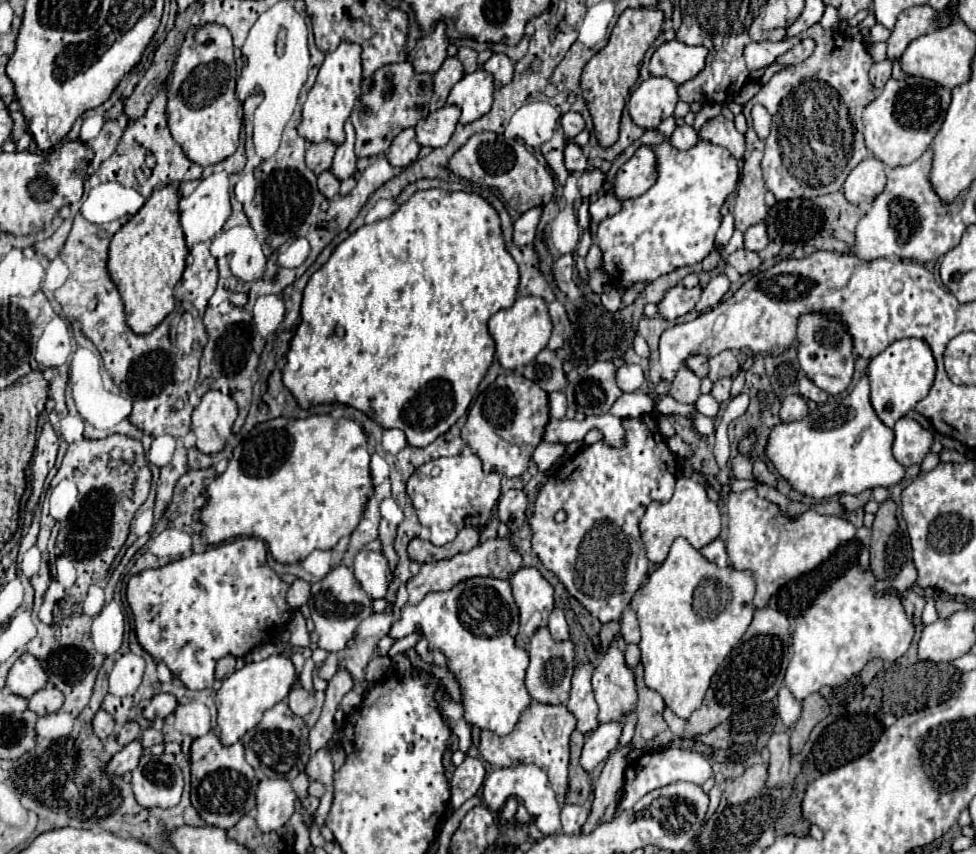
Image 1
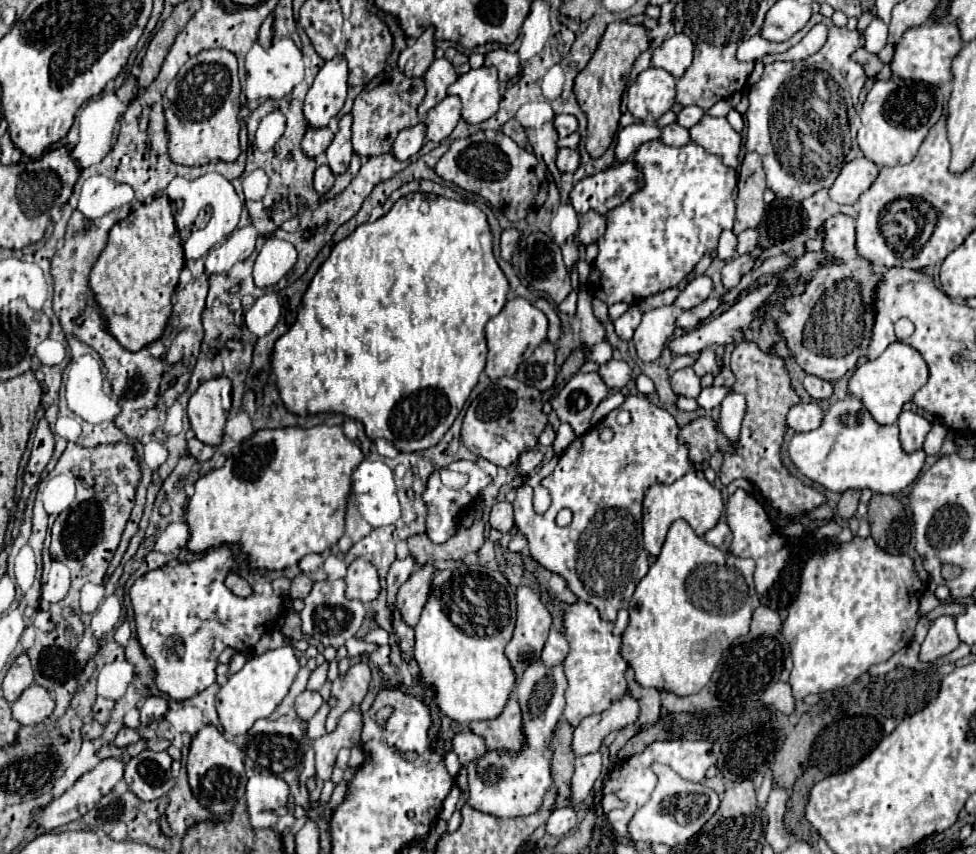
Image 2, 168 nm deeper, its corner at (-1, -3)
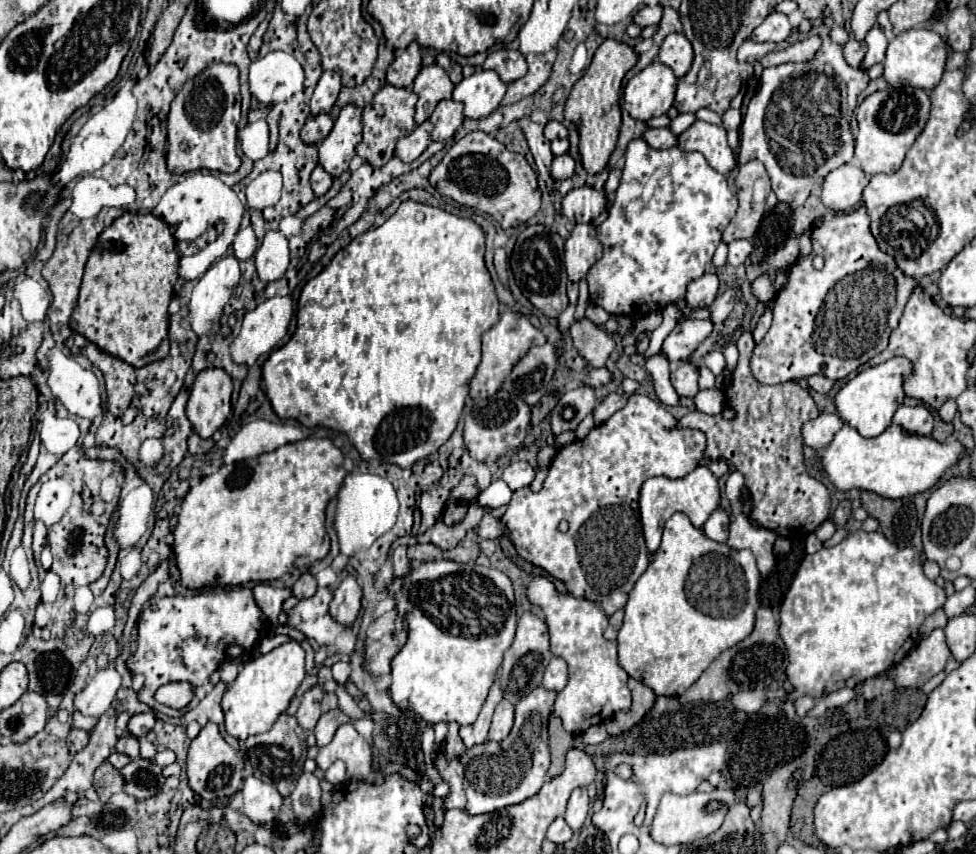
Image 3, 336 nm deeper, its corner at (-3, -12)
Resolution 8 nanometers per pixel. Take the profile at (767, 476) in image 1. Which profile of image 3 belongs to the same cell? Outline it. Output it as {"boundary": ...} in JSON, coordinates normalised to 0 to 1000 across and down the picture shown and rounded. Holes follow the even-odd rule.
{"boundary":[[[761,390],[755,399],[755,406],[757,427],[753,434],[753,448],[743,456],[745,474],[755,481],[755,488],[751,493],[743,493],[739,486],[708,481],[696,493],[696,498],[722,507],[724,537],[745,537],[747,544],[761,554],[772,587],[769,608],[806,631],[827,629],[849,605],[851,596],[847,570],[829,559],[823,547],[821,498],[829,491],[835,491],[839,481],[829,458],[821,456],[813,446],[782,451],[772,444],[769,418],[774,402],[769,390]]]}

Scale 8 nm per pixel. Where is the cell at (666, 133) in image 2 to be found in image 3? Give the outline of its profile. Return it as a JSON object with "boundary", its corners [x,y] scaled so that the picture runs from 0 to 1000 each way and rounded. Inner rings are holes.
{"boundary":[[[663,151],[663,153],[659,156],[659,163],[661,163],[669,174],[694,172],[694,158],[690,158],[688,151]]]}

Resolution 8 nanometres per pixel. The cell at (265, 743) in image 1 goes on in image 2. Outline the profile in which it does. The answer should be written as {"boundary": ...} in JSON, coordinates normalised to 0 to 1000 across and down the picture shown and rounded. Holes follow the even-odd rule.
{"boundary":[[[315,770],[315,778],[308,780],[296,813],[292,815],[292,820],[282,829],[282,834],[276,841],[267,841],[259,848],[259,852],[251,859],[253,867],[253,885],[259,890],[259,902],[267,904],[267,906],[282,906],[284,911],[290,911],[296,920],[298,920],[298,930],[302,932],[302,941],[315,946],[317,944],[317,927],[306,918],[306,906],[310,902],[310,852],[308,852],[308,843],[304,841],[302,831],[300,831],[300,820],[313,808],[315,794],[317,789],[323,785],[323,770]]]}

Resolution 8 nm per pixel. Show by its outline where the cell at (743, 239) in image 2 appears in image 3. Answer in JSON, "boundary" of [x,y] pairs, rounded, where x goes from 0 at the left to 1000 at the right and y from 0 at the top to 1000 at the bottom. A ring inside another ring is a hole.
{"boundary":[[[759,280],[759,282],[751,282],[747,285],[747,310],[761,310],[765,306],[765,301],[772,294],[772,285],[767,280]]]}

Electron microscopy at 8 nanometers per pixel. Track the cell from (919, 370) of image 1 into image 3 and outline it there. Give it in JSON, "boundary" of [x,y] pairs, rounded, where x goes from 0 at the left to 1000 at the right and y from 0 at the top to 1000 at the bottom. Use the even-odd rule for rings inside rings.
{"boundary":[[[915,418],[903,427],[882,434],[856,463],[856,474],[860,486],[866,491],[866,495],[876,500],[884,512],[903,509],[913,498],[917,481],[925,474],[927,467],[925,453],[927,444],[931,444],[933,437],[935,437],[935,425],[931,425],[927,418]]]}

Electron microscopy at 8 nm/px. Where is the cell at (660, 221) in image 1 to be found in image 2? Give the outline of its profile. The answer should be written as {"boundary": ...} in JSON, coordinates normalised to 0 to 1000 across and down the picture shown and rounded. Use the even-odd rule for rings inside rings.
{"boundary":[[[665,164],[653,173],[649,192],[657,197],[659,218],[638,239],[620,251],[622,272],[612,281],[614,297],[606,309],[601,333],[603,344],[618,351],[620,356],[651,356],[651,351],[694,335],[700,323],[704,323],[708,314],[720,302],[722,295],[735,293],[737,274],[741,269],[749,269],[753,260],[753,237],[749,230],[751,220],[755,218],[755,201],[741,194],[737,185],[724,180],[718,171],[706,166],[698,173],[690,173],[675,164]]]}

